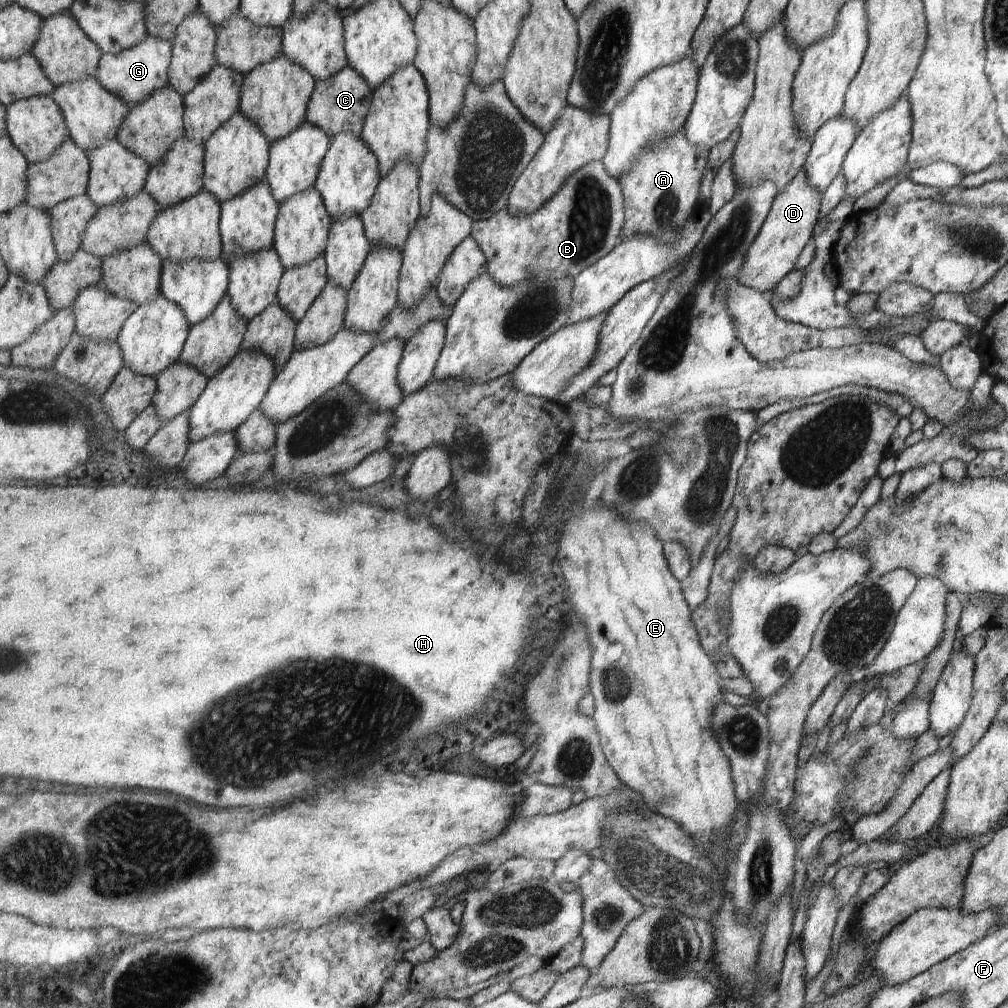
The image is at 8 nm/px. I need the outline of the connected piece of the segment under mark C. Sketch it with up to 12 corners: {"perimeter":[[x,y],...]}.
{"perimeter":[[351,66],[316,82],[306,121],[363,136],[374,90]]}

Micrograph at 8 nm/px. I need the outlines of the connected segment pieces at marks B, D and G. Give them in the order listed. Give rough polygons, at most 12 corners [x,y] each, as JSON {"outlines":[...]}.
{"outlines":[[[599,161],[472,235],[499,286],[578,277],[625,238]],[[801,169],[775,193],[736,281],[773,291],[819,219]],[[172,41],[103,53],[97,78],[131,108],[170,84]]]}

